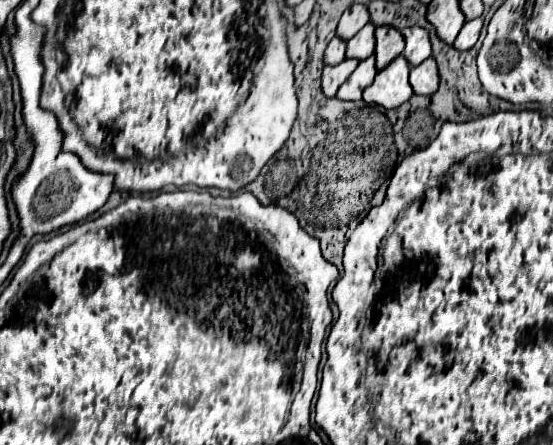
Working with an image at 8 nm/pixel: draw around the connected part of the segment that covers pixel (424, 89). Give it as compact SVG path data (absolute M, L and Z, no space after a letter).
M429 57L421 65L413 67L409 75L409 83L415 95L433 95L439 87L439 73L437 73L435 59Z

